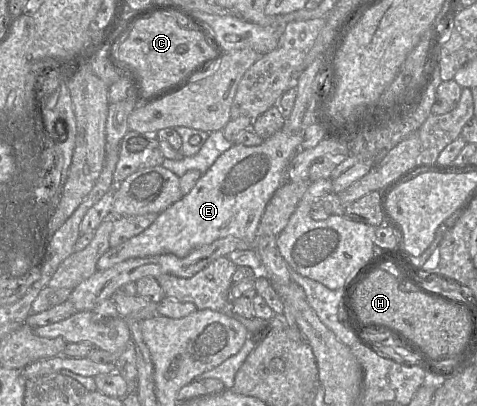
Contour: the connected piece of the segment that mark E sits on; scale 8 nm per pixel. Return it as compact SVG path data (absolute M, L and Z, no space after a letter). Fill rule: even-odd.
M279 130L257 146L233 144L201 175L188 194L183 195L178 201L160 213L147 229L116 247L110 247L99 258L97 270L107 270L130 258L150 257L166 253L180 258L186 257L193 250L227 236L234 236L246 242L253 242L266 205L274 192L283 183L289 181L288 167L304 140L303 133L305 132L286 134L284 131Z

